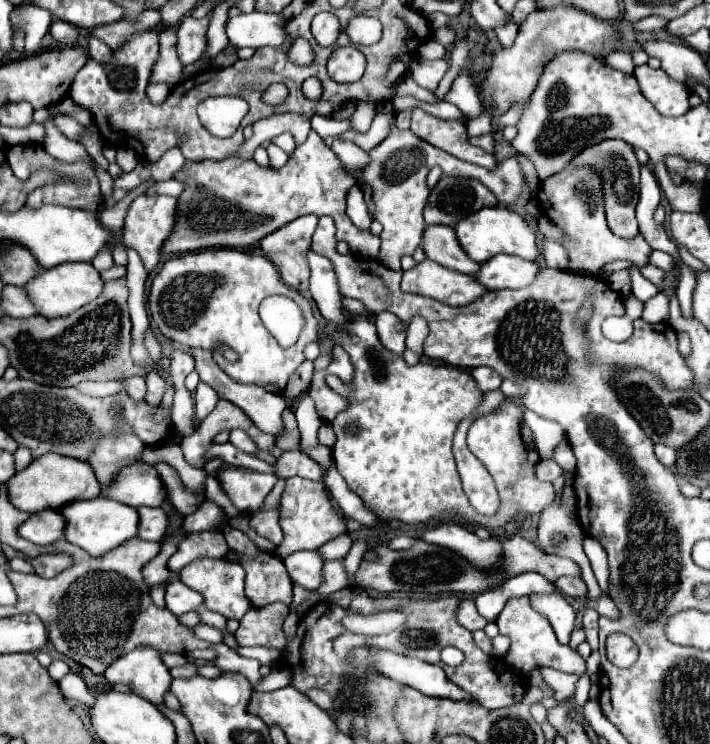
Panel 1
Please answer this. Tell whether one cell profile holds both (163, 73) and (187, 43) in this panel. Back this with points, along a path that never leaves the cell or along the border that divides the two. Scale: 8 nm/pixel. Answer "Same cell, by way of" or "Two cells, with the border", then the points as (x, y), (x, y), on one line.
Two cells, with the border (176, 29), (177, 54), (180, 58), (180, 61), (185, 66)

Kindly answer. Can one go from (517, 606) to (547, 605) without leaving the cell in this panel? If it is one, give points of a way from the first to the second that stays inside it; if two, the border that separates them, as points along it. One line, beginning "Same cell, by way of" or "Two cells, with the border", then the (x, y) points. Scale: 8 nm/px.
Two cells, with the border (530, 596), (532, 607), (548, 618), (548, 621), (550, 621), (551, 626), (554, 628), (558, 641), (562, 645), (569, 646)

